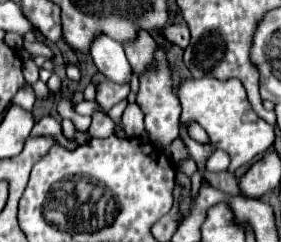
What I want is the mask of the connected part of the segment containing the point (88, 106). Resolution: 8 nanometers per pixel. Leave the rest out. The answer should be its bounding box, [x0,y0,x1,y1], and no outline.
[75,100,107,116]

